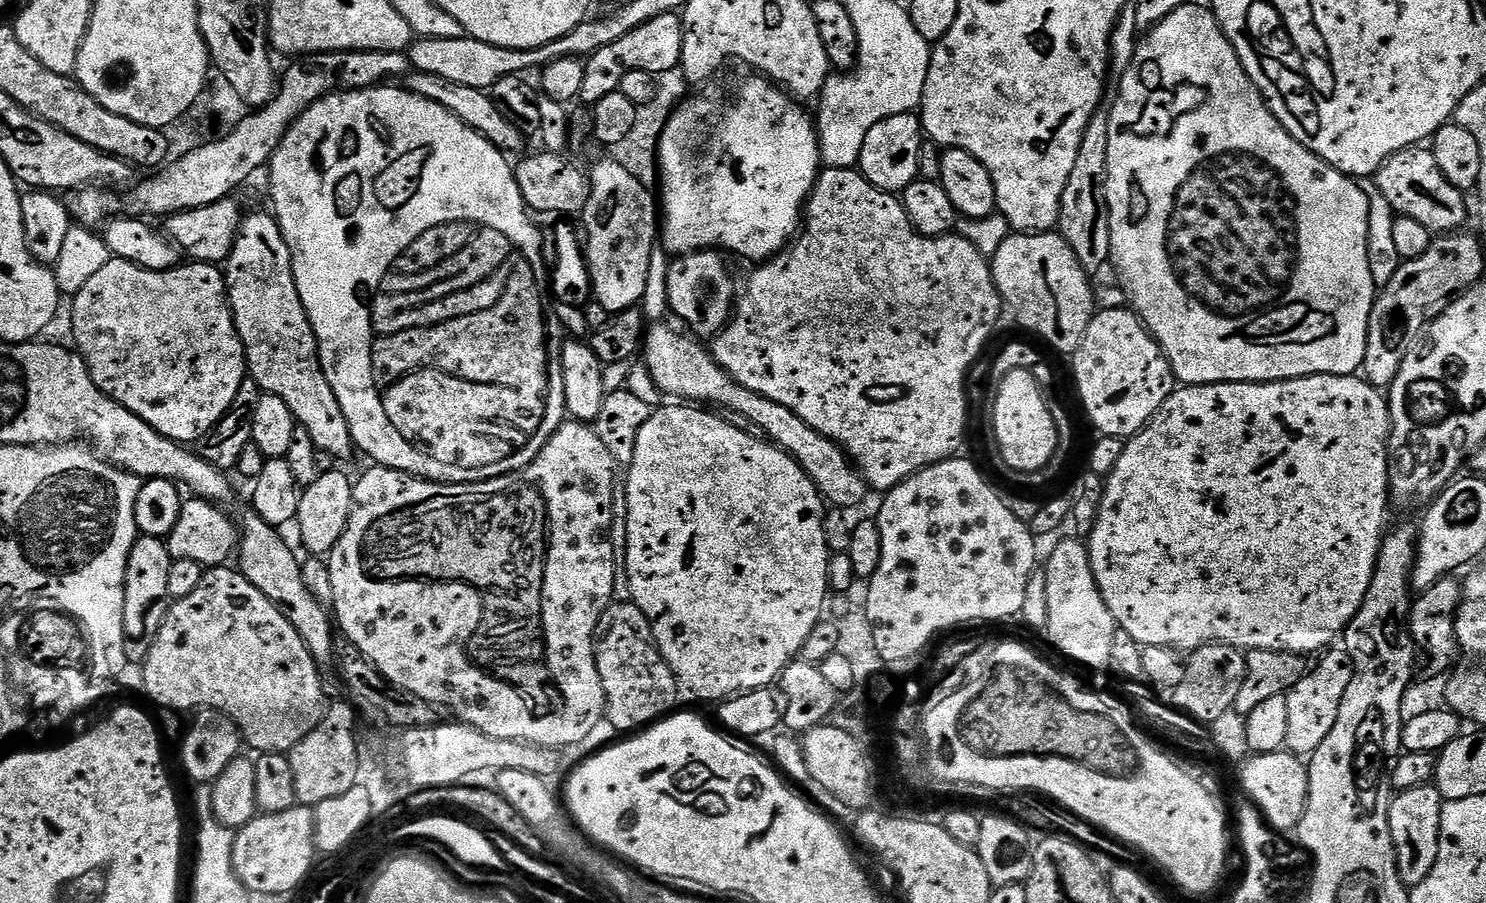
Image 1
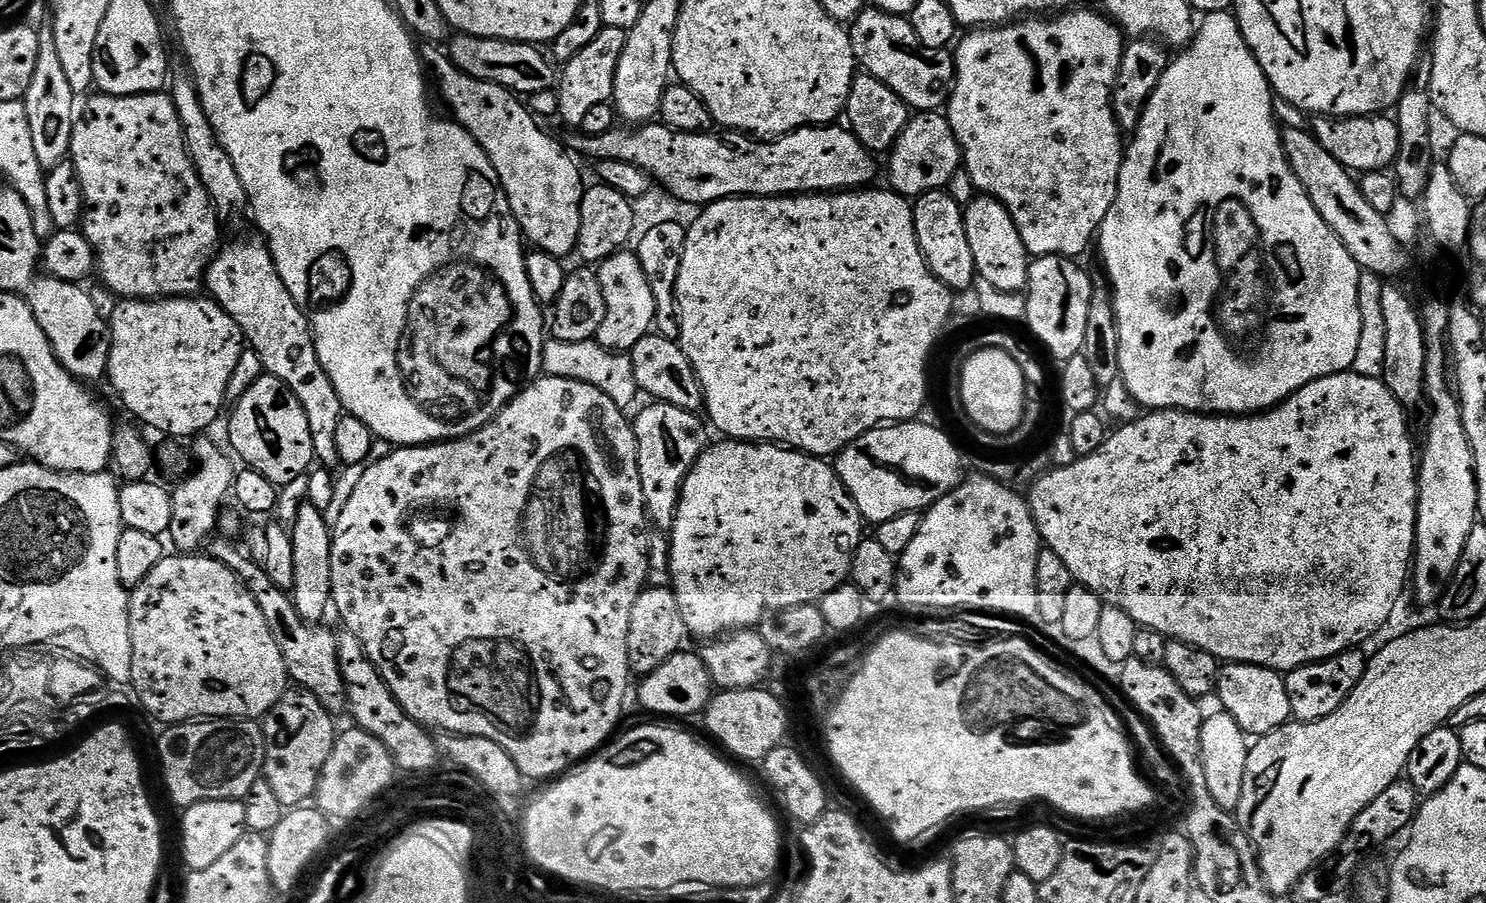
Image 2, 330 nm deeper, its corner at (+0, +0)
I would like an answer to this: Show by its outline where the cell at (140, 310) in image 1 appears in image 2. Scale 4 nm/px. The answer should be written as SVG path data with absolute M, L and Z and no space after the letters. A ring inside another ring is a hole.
M171 296L169 300L126 300L121 299L120 304L110 316L110 339L108 340L108 371L106 373L107 383L112 383L114 391L120 395L120 400L141 420L144 424L149 424L152 428L157 428L160 432L165 432L165 437L180 438L176 436L199 437L216 419L220 416L220 407L225 407L226 386L230 382L230 374L234 372L234 366L238 364L238 358L246 350L246 341L238 322L222 310L222 306L211 298L200 300L196 296Z

